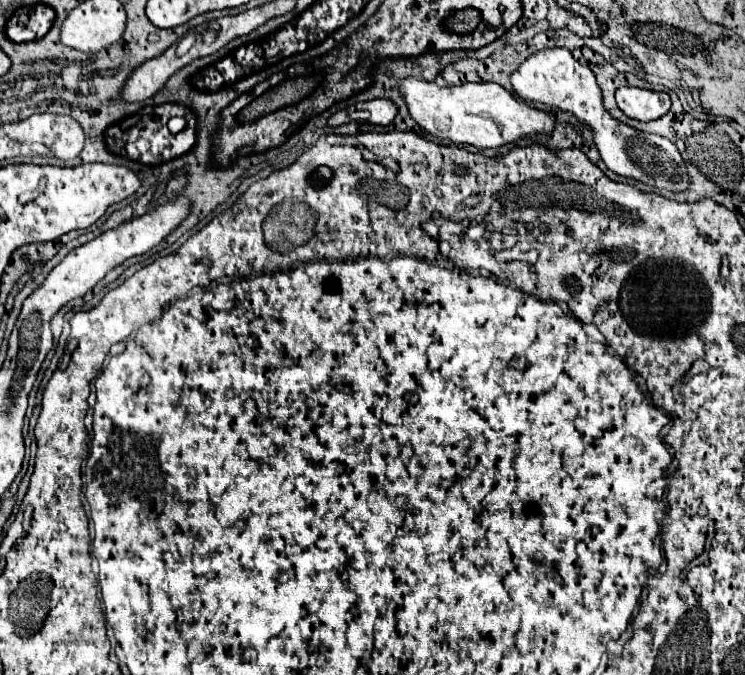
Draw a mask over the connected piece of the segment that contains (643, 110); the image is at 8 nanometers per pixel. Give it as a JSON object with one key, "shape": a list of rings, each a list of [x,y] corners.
{"shape":[[[620,87],[616,91],[618,107],[636,121],[654,121],[670,111],[668,93],[638,89],[638,87]]]}

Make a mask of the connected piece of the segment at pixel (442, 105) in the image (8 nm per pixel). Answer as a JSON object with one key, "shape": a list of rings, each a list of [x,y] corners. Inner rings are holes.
{"shape":[[[408,77],[400,81],[400,91],[406,99],[412,119],[426,133],[440,139],[450,139],[454,143],[468,143],[478,149],[498,149],[502,145],[516,143],[522,137],[534,137],[542,133],[550,137],[556,125],[556,117],[552,113],[518,101],[516,95],[498,83],[464,83],[446,89],[432,81]]]}

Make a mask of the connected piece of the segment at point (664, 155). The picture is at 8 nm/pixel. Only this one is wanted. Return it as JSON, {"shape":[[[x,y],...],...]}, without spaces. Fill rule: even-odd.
{"shape":[[[564,47],[556,49],[542,49],[534,55],[530,55],[510,77],[512,87],[516,89],[516,95],[528,103],[544,103],[552,105],[564,111],[574,113],[580,121],[584,121],[594,131],[596,147],[602,155],[602,161],[610,171],[622,177],[636,179],[644,185],[682,193],[690,187],[690,177],[686,169],[686,161],[682,159],[678,147],[660,135],[650,135],[636,131],[620,121],[612,121],[608,113],[604,113],[602,99],[600,99],[600,87],[596,83],[594,73],[578,63],[572,53]]]}

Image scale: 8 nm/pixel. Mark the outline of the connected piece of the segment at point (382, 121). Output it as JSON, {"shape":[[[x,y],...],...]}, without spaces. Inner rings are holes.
{"shape":[[[390,99],[366,101],[364,109],[370,111],[370,123],[374,125],[390,125],[398,113],[398,107]]]}

